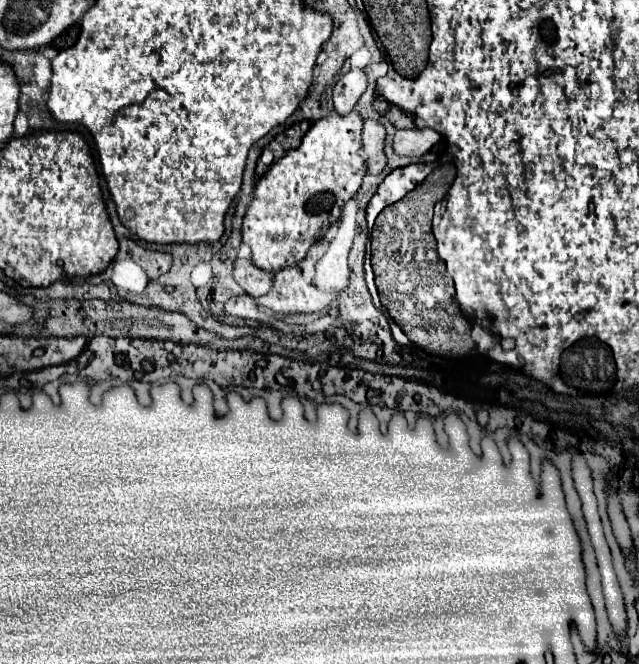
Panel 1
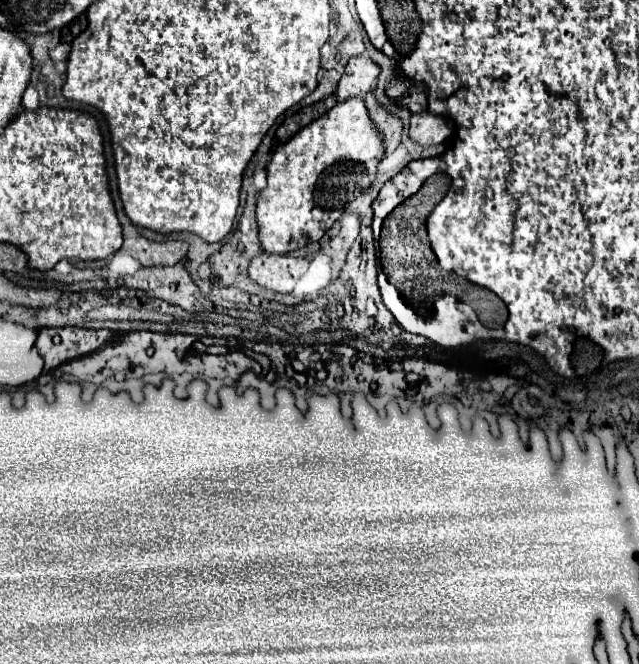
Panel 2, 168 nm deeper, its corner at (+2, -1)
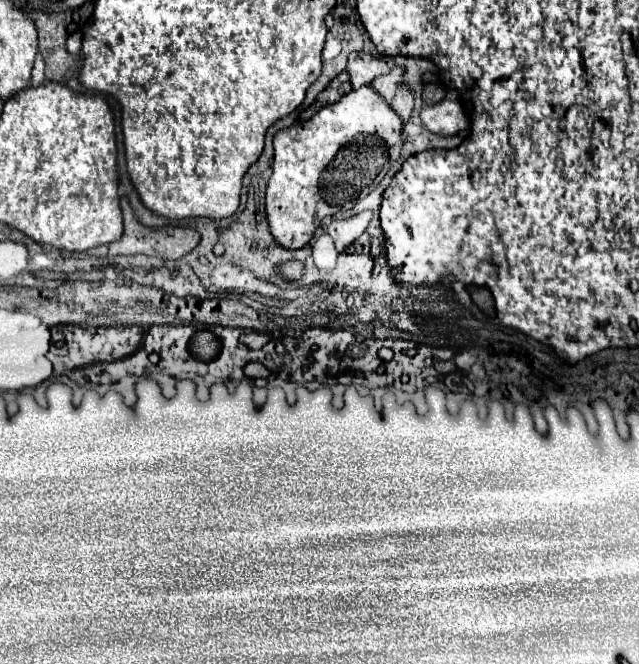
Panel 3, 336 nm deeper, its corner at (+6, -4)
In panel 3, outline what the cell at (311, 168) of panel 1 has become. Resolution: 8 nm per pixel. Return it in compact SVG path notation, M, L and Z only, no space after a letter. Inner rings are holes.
M370 86L352 90L350 94L342 96L340 102L324 106L310 120L280 130L274 136L272 174L266 188L266 218L274 240L286 250L304 248L326 216L334 216L342 208L352 208L362 196L362 192L368 194L372 190L372 184L378 180L378 176L386 174L386 170L396 164L396 160L400 158L400 150L402 120Z

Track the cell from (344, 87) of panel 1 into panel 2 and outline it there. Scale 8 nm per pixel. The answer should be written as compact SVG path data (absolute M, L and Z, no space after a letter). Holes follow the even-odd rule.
M352 57L346 63L346 71L338 83L336 97L338 101L350 97L364 97L376 85L380 73L380 65L368 57Z

